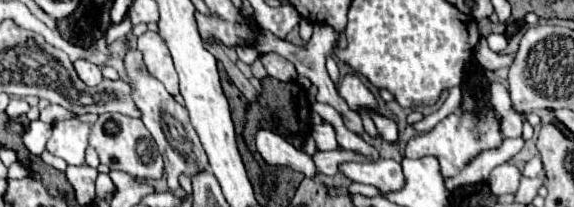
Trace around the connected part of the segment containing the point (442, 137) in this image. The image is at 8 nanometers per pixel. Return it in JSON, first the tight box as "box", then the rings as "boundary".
{"box":[406,110,502,176],"boundary":[[[486,110],[482,114],[450,114],[442,122],[438,122],[430,132],[416,134],[414,138],[408,140],[406,144],[406,158],[424,158],[424,156],[434,156],[440,162],[442,176],[456,176],[462,172],[468,160],[472,160],[478,152],[490,150],[500,146],[502,138],[498,134],[498,120],[494,110]]]}

